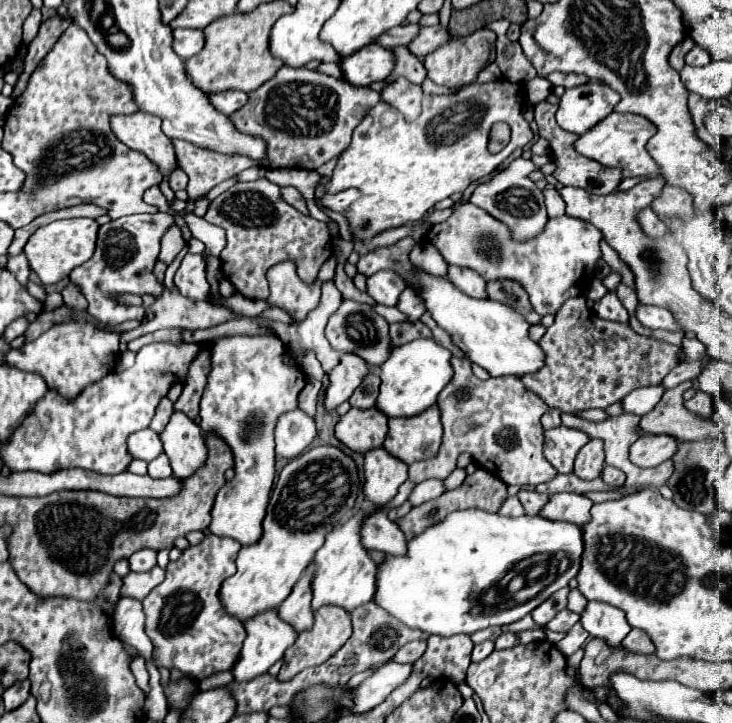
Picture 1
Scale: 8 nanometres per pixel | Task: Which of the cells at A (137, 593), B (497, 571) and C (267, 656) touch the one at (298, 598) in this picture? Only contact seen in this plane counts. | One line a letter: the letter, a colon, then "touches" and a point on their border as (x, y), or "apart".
A: apart
B: apart
C: touches (286, 621)

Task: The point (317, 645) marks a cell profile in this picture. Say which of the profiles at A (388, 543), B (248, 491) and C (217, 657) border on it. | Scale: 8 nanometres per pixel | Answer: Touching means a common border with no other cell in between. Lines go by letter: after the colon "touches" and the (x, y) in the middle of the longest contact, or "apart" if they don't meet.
A: apart
B: apart
C: apart

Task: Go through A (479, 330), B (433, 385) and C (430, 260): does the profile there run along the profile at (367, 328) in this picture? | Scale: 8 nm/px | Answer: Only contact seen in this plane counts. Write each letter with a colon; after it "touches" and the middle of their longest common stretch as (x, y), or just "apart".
A: apart
B: touches (386, 359)
C: apart

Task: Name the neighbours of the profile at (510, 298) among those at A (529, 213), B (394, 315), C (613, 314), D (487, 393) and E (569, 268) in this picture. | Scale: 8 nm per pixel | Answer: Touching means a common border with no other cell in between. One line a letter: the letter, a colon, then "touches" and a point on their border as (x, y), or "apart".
A: apart
B: apart
C: apart
D: apart
E: touches (522, 288)

